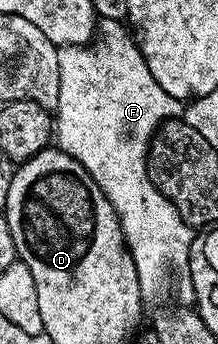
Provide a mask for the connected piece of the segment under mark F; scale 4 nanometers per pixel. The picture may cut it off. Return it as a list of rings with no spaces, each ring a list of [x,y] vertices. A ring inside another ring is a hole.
[[[106,18],[100,23],[99,41],[92,48],[63,46],[58,49],[57,54],[59,102],[55,109],[56,145],[75,160],[79,160],[79,164],[87,168],[89,175],[111,200],[121,221],[125,245],[137,269],[142,303],[163,302],[168,298],[169,289],[173,286],[173,269],[176,266],[190,265],[191,251],[195,246],[195,230],[184,222],[171,200],[163,196],[151,182],[147,156],[151,139],[161,125],[171,118],[182,117],[182,99],[159,88],[159,80],[151,76],[151,68],[147,68],[147,60],[142,56],[141,48],[137,45],[130,27],[116,18]]]

